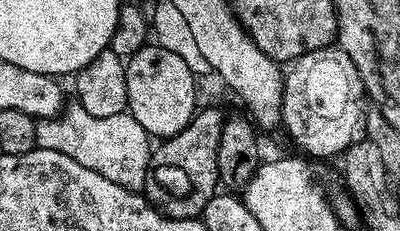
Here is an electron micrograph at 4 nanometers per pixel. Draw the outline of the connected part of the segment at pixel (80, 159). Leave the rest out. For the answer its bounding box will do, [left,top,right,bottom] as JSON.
[37,104,156,190]

